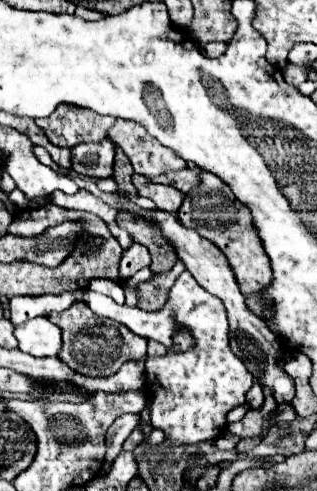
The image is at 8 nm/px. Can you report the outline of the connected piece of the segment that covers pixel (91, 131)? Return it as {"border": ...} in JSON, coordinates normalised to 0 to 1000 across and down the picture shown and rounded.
{"border":[[[196,212],[151,240],[114,244],[158,289],[196,301],[233,301],[265,289],[322,289],[334,281],[334,265],[360,248],[360,236],[309,236],[278,220],[221,212]]]}

